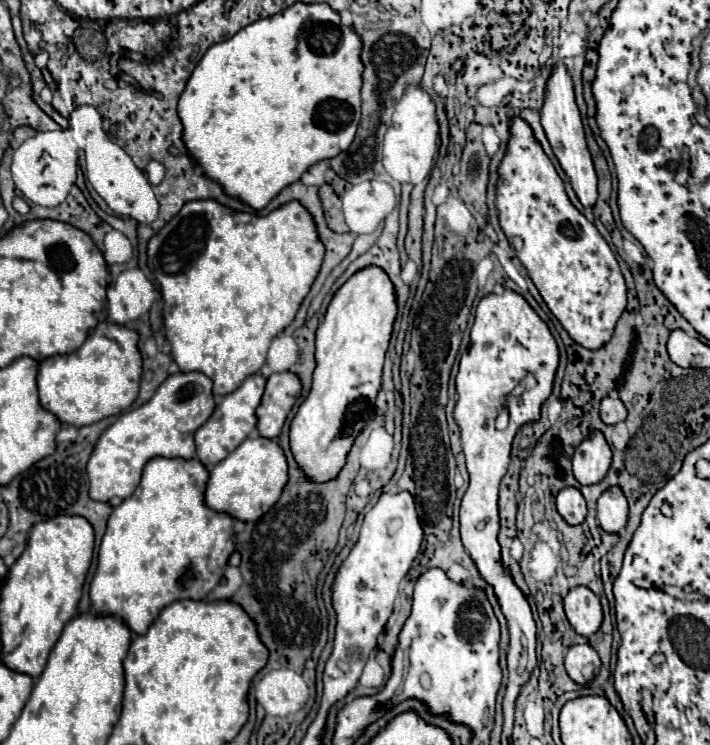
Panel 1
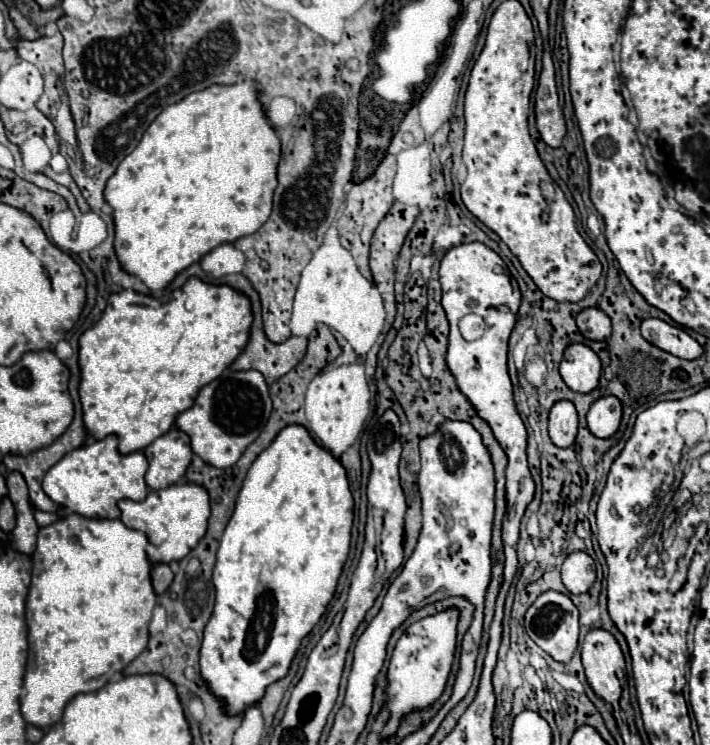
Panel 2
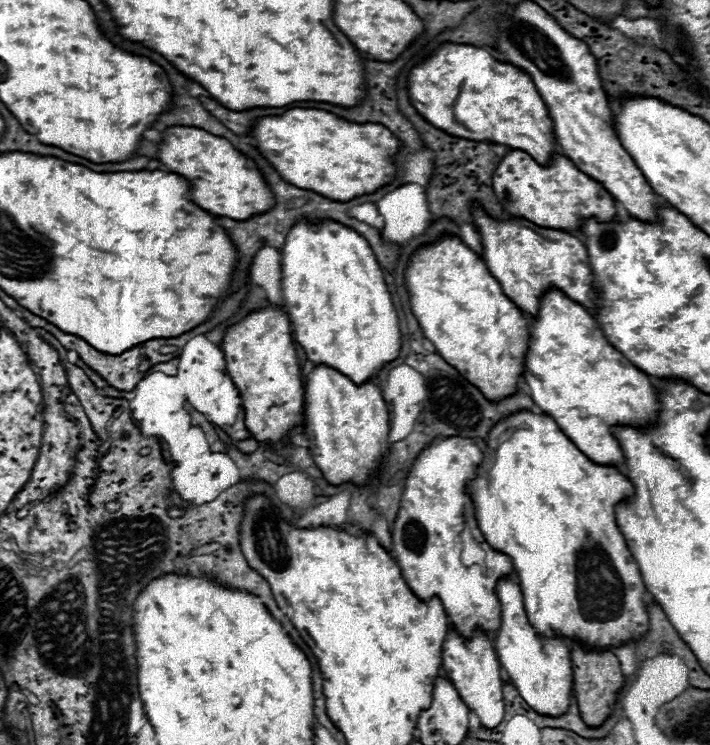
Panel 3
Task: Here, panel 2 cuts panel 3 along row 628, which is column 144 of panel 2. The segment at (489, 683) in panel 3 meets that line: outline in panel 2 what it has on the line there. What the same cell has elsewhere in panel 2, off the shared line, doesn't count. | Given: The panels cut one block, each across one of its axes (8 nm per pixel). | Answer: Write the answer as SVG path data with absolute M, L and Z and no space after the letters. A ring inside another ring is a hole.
M172 428L144 448L144 456L150 466L146 472L146 484L152 490L162 490L184 478L192 460L192 448L188 442L190 438L182 430Z

